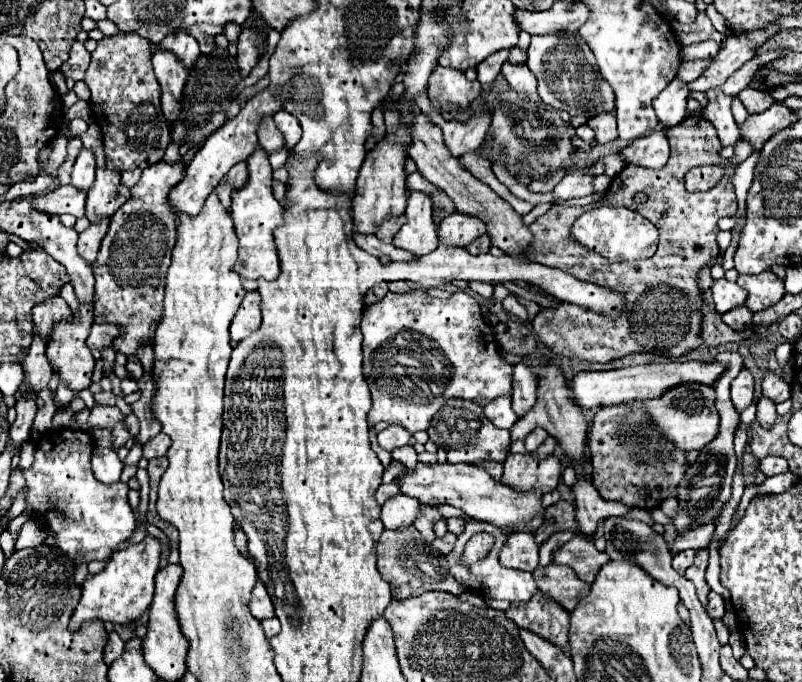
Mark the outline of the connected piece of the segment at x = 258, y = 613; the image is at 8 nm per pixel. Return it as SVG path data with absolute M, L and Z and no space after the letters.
M257 580L253 592L251 592L251 600L249 600L249 610L257 620L265 620L265 618L273 618L275 610L271 604L269 594L265 592L265 586L261 584L261 580Z

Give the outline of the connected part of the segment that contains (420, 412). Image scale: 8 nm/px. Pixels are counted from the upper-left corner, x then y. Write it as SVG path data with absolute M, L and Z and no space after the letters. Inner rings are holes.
M409 290L405 294L387 292L379 302L365 308L361 332L365 336L363 374L373 398L373 408L367 414L371 424L401 424L409 434L415 434L429 428L431 418L449 398L461 398L485 406L497 396L511 394L513 366L503 358L493 328L479 314L477 300L461 290L447 300L433 298L423 290Z

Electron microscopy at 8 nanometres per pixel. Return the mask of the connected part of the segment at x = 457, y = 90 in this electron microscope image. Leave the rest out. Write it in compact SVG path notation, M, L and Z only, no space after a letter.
M437 66L431 80L427 96L431 106L441 114L443 106L455 104L459 108L466 108L481 91L481 84L477 80L469 82L461 70Z

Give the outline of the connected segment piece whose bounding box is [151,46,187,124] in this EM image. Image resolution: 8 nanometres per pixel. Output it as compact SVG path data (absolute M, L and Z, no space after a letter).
M159 46L153 52L153 70L155 76L161 84L163 96L161 96L161 104L163 104L163 112L167 114L167 122L173 122L173 116L177 116L177 100L181 100L181 88L185 86L185 78L187 78L187 70L183 66L183 62L169 50L161 50Z

